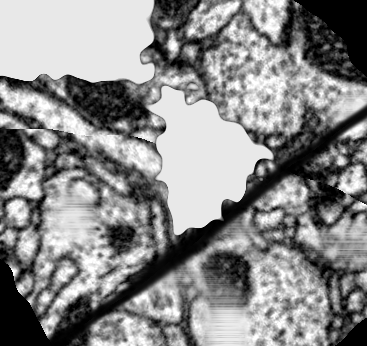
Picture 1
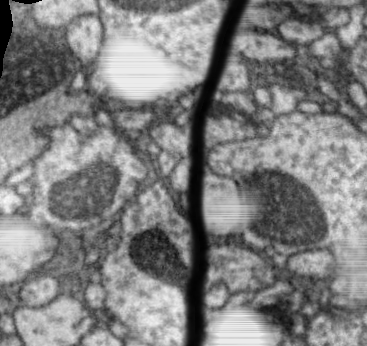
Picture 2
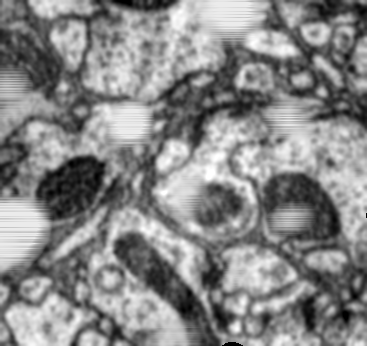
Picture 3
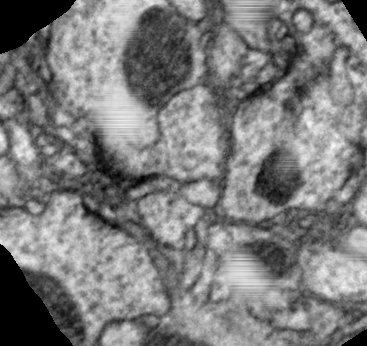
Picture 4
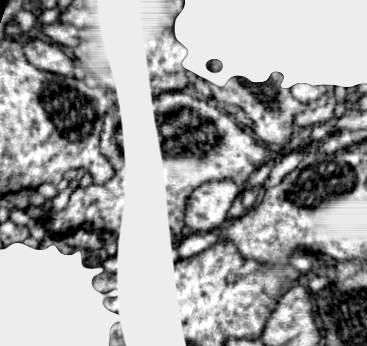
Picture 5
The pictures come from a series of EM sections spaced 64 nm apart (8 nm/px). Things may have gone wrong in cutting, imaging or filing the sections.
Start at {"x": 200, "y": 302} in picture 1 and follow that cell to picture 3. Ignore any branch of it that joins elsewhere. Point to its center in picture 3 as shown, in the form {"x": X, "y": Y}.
{"x": 324, "y": 262}

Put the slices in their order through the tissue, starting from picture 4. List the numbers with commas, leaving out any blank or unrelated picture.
4, 2, 3, 5, 1

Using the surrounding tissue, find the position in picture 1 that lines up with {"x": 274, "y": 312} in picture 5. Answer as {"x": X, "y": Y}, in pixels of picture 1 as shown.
{"x": 219, "y": 27}

